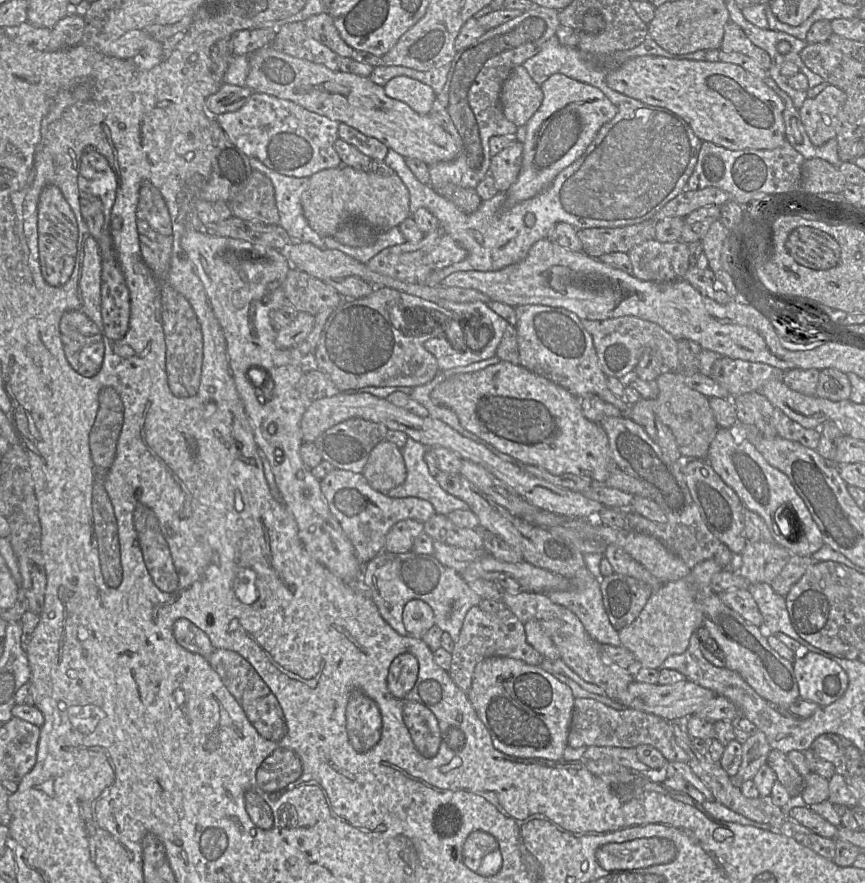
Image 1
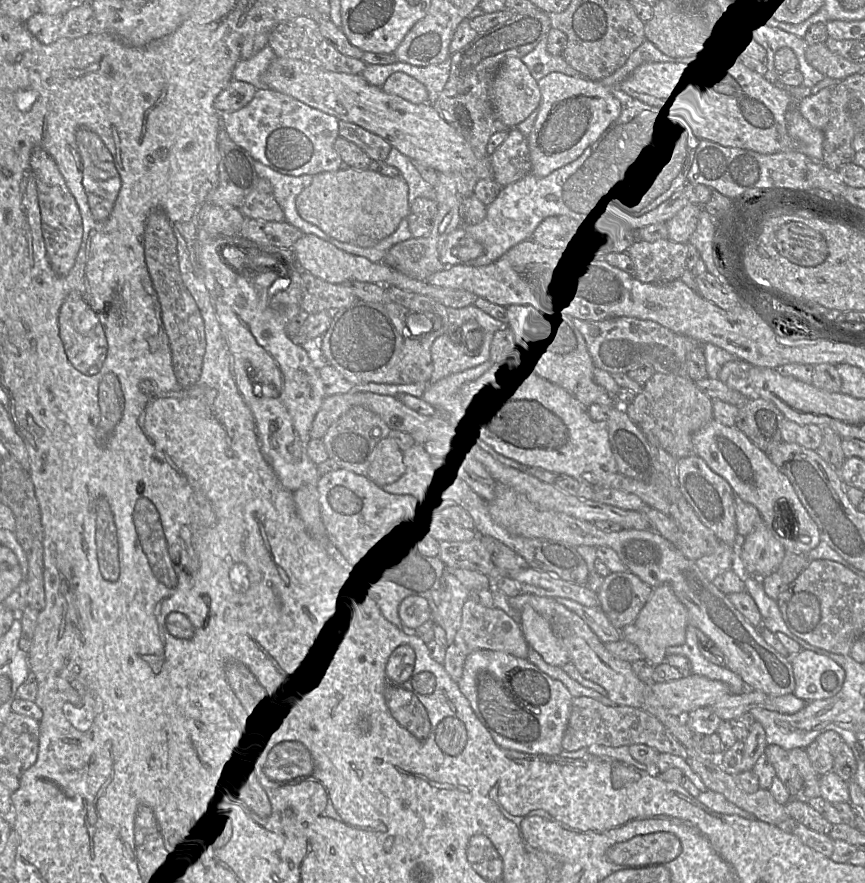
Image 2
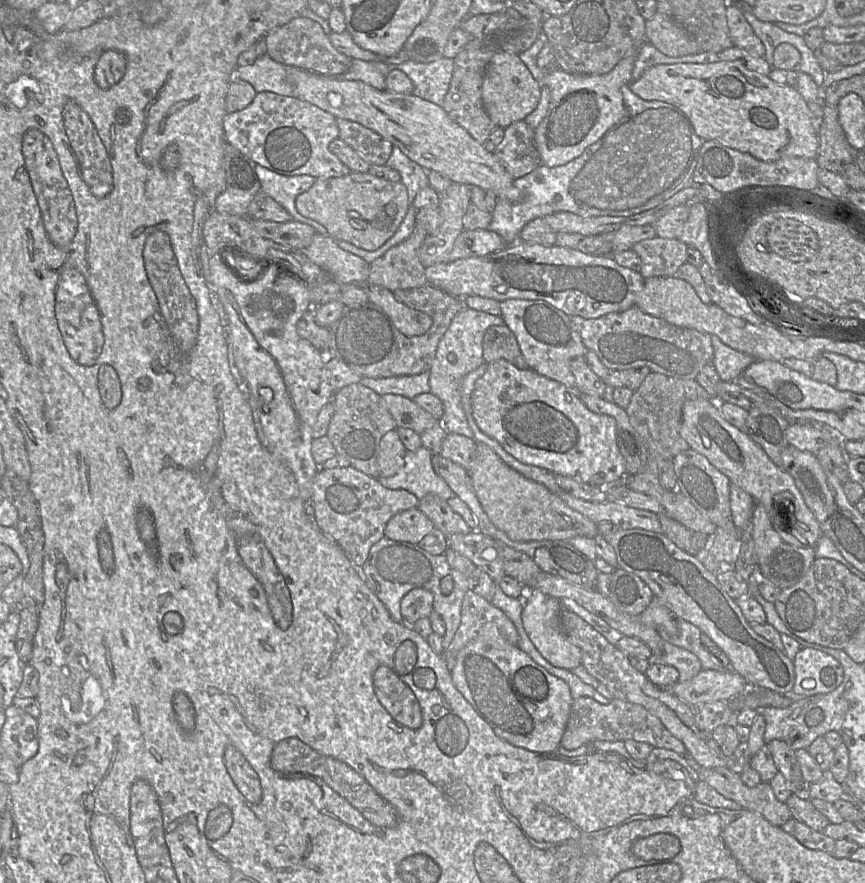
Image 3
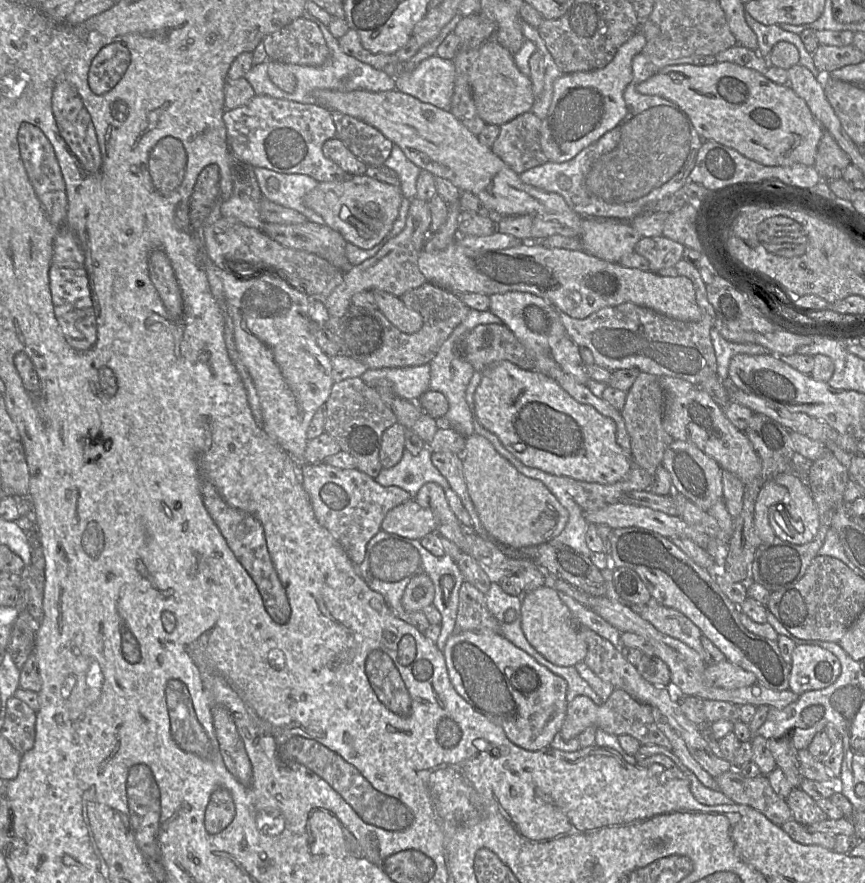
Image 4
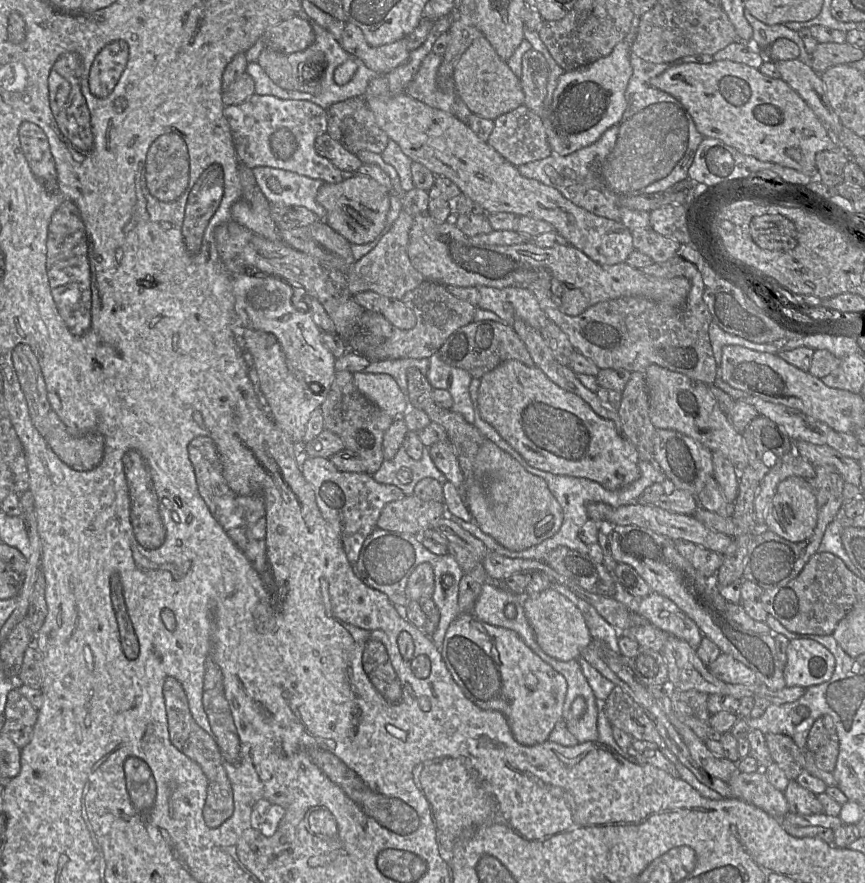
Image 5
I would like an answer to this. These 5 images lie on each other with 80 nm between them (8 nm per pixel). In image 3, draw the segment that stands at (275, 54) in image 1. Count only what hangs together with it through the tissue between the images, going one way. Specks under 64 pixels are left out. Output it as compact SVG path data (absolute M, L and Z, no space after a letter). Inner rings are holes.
M287 67L287 82L295 98L375 131L425 170L436 171L452 182L492 190L497 199L519 202L523 198L498 157L454 122L441 106L413 94L378 90L362 81L342 80L297 67Z

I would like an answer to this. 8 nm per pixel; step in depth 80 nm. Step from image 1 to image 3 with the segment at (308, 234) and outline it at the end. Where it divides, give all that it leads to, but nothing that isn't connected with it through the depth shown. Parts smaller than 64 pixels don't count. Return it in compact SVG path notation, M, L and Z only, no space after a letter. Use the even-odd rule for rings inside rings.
M259 164L256 165L255 171L261 189L285 208L293 220L312 226L318 234L329 235L323 225L301 215L295 205L297 196L307 191L315 183L315 177L311 175L286 176Z

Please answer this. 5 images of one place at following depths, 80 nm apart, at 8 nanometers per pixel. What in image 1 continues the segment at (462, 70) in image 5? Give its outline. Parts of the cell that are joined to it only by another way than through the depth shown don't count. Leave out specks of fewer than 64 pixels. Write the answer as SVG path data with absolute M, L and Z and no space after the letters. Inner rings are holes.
M514 67L500 92L505 117L518 127L525 125L542 101L541 87L531 78L525 67Z

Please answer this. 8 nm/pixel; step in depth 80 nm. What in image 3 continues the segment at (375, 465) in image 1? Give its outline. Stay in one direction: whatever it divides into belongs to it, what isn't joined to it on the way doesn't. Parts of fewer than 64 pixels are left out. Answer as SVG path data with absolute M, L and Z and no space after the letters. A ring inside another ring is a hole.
M396 429L388 431L380 440L377 464L379 477L394 476L405 464L406 448Z

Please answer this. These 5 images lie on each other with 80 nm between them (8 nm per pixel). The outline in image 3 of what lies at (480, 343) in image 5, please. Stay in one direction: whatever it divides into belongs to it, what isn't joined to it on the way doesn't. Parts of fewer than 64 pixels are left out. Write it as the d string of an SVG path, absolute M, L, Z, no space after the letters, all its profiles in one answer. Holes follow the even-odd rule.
M505 324L491 326L485 331L482 348L485 363L504 359L519 369L528 368L516 336Z

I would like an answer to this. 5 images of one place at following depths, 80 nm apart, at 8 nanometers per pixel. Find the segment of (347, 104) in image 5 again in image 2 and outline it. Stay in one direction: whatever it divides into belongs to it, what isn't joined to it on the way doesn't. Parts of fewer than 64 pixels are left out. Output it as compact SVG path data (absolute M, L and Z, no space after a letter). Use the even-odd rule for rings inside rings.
M339 121L339 136L354 143L372 160L385 162L392 146L382 137L351 123Z

